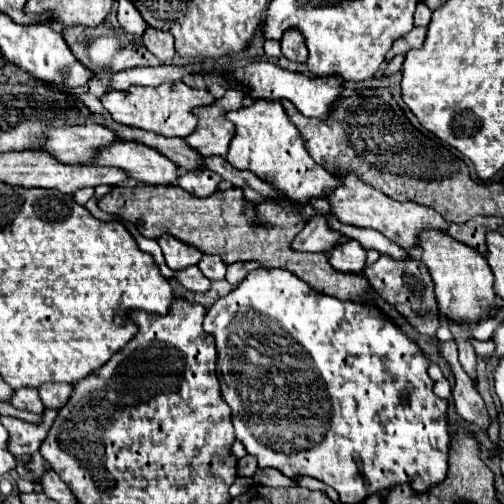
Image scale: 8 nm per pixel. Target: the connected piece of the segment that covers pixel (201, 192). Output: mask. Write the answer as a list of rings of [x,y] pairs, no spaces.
[[[205,169],[203,173],[185,173],[183,177],[179,177],[177,185],[195,197],[207,197],[217,191],[219,181],[221,177],[217,173]]]

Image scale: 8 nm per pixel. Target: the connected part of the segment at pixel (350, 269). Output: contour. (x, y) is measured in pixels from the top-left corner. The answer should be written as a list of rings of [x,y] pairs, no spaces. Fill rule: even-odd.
[[[347,241],[329,253],[329,263],[343,273],[361,273],[365,265],[365,249],[359,241]]]

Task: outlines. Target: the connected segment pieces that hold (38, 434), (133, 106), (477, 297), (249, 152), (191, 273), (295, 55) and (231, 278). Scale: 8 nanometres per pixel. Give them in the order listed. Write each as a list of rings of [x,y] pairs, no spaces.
[[[45,409],[39,423],[29,423],[29,421],[23,421],[23,419],[17,419],[17,417],[3,417],[1,421],[7,427],[9,437],[11,437],[9,439],[11,453],[15,457],[33,455],[39,449],[43,437],[47,435],[47,429],[51,427],[55,413],[57,413],[57,410]]]
[[[183,81],[163,83],[159,87],[131,85],[127,91],[107,91],[101,97],[101,103],[111,113],[113,121],[129,127],[147,129],[163,137],[183,137],[183,139],[195,131],[197,117],[193,115],[193,109],[201,105],[211,105],[213,101],[215,97],[207,89],[193,89]]]
[[[435,229],[431,233],[423,233],[419,247],[423,249],[421,261],[427,265],[435,281],[435,297],[437,297],[441,317],[473,327],[481,319],[491,315],[491,311],[497,307],[495,293],[493,293],[493,273],[487,265],[487,259],[481,253],[475,253],[475,249]]]
[[[259,99],[249,107],[241,107],[237,111],[227,113],[227,119],[235,123],[235,137],[227,153],[227,161],[233,167],[253,171],[273,189],[285,193],[289,199],[301,205],[309,205],[311,197],[327,197],[325,193],[335,191],[335,187],[339,185],[339,179],[331,175],[325,167],[317,165],[307,153],[299,131],[289,121],[279,101]]]
[[[197,265],[177,271],[177,281],[189,291],[207,291],[211,287],[211,281],[201,273]]]
[[[287,29],[283,33],[283,37],[281,37],[281,49],[283,49],[283,55],[289,61],[305,63],[305,59],[307,59],[307,45],[305,45],[305,39],[299,33],[299,29]]]
[[[256,261],[229,264],[227,266],[225,278],[229,283],[231,283],[231,285],[233,285],[233,287],[237,287],[237,285],[245,279],[245,275],[247,275],[249,271],[253,271],[261,267],[261,264]]]

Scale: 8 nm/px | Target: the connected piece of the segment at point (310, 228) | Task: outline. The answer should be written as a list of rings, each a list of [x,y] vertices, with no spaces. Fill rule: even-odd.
[[[317,215],[295,237],[293,249],[295,251],[323,251],[323,253],[329,253],[341,237],[343,237],[341,233],[337,233],[329,227],[329,217],[327,215],[325,217]]]

